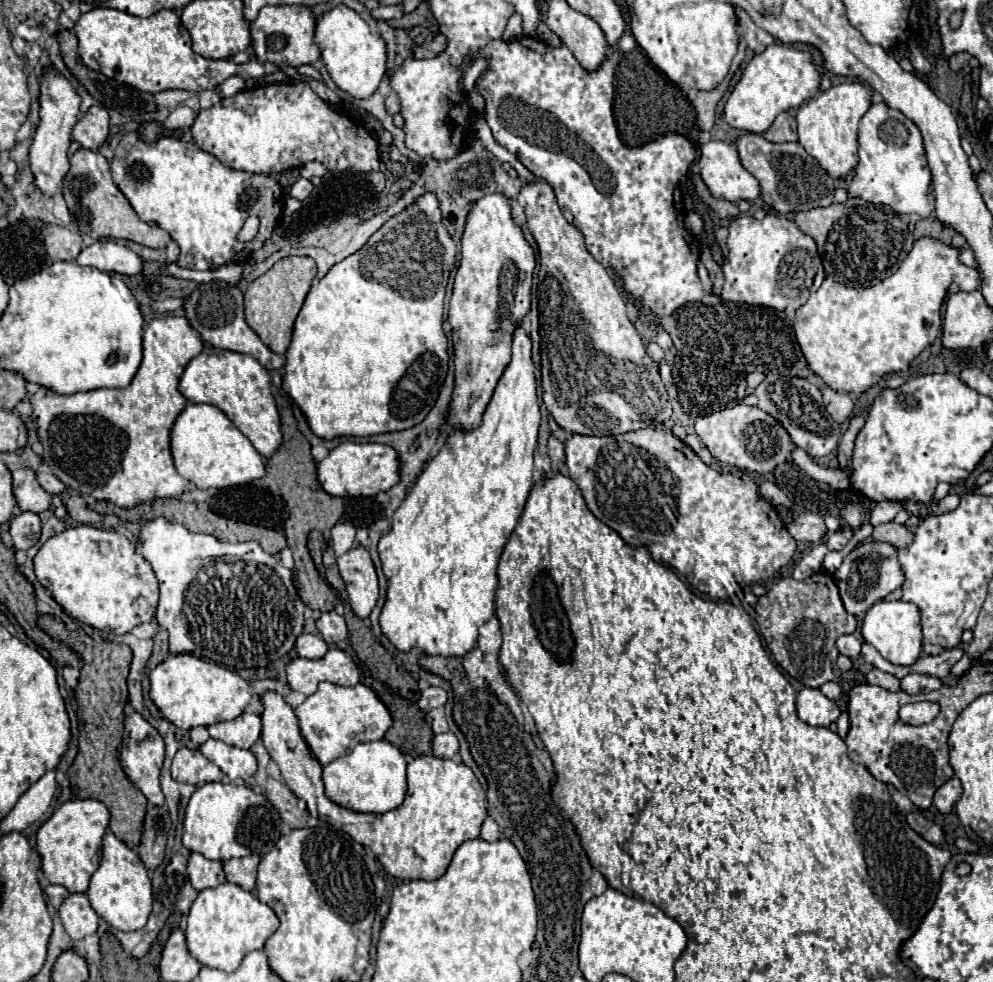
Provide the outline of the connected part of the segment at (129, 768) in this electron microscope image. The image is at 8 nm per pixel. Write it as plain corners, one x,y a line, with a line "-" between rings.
132,712
124,720
124,740
122,740
122,750
120,750
120,764
124,774
132,780
132,784
148,798
148,802
162,806
164,804
164,794
160,790
160,770
164,762
164,740
158,734
154,726
150,726
138,712

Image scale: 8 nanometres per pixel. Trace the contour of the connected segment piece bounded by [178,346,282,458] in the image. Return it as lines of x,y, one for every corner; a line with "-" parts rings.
206,346
186,364
180,376
178,390
190,402
218,406
264,458
272,456
272,452
280,446
280,416
270,392
270,374
264,366
260,366
260,362
256,362
256,358
232,350

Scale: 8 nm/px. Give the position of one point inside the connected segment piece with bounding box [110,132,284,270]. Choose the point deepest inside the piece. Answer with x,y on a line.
202,204

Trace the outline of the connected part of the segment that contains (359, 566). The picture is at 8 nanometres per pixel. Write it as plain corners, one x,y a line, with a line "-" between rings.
358,546
338,556
338,568
346,584
352,612
358,618
368,618
378,600
378,578
368,550

